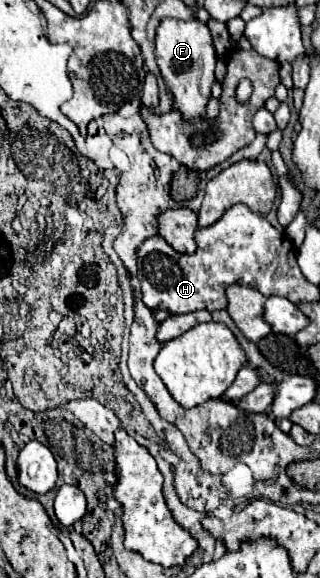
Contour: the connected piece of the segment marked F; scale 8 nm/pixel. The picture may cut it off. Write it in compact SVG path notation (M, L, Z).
M195 17L189 21L177 19L161 21L155 39L155 55L165 85L173 95L173 105L183 113L183 119L189 121L195 117L203 117L205 105L211 97L211 85L215 81L213 71L217 61L209 27Z

